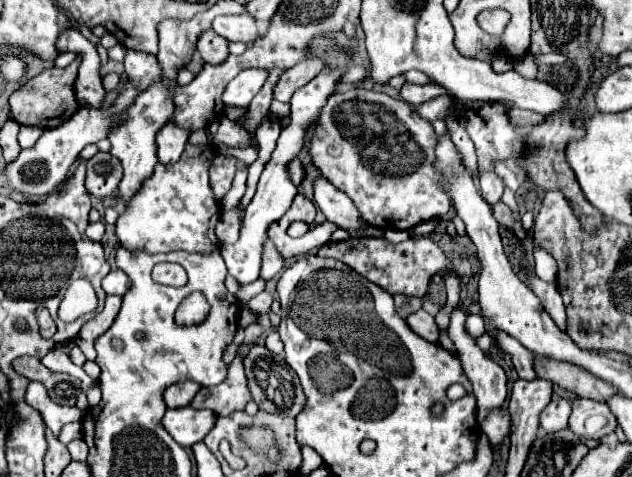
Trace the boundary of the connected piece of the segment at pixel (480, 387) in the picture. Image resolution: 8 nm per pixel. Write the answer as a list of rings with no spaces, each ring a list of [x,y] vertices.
[[[459,308],[453,310],[453,312],[451,312],[451,326],[447,328],[447,334],[449,334],[449,338],[453,340],[453,344],[455,344],[455,348],[457,348],[457,356],[459,356],[459,360],[461,360],[461,366],[463,366],[465,376],[467,376],[467,378],[471,380],[471,384],[473,384],[473,394],[475,394],[475,398],[477,398],[477,402],[479,402],[477,420],[482,422],[491,408],[497,408],[497,406],[501,406],[501,404],[505,402],[505,398],[507,398],[507,378],[505,378],[503,368],[491,358],[491,354],[483,352],[483,350],[477,346],[477,340],[475,340],[475,338],[467,332],[467,328],[465,328],[465,320],[467,320],[467,314],[465,314],[463,310],[459,310]]]

